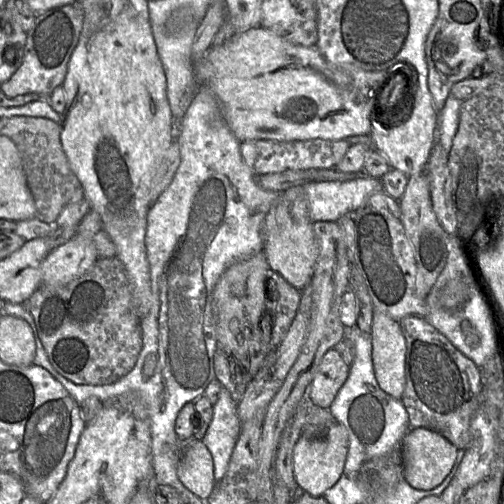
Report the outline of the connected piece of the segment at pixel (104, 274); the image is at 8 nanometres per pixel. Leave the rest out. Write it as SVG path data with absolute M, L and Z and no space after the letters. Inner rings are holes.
M118 257L98 258L92 267L82 276L61 286L39 286L29 297L27 302L23 304L27 311L31 314L39 340L49 358L54 369L69 381L75 384L103 386L117 382L124 377L134 367L137 357L142 349L142 333L140 328L140 320L136 317L132 305L132 285L124 265Z

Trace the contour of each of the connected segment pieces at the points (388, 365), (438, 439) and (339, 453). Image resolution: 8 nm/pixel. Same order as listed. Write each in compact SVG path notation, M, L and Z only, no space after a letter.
M374 308L371 336L378 384L387 394L402 399L406 386L407 342L399 321Z
M410 428L402 440L404 478L411 487L428 491L438 487L451 472L458 448L440 433L427 428Z
M335 422L323 438L307 439L301 437L294 446L293 470L296 482L301 491L315 497L321 497L340 479L349 447L349 437L345 426Z

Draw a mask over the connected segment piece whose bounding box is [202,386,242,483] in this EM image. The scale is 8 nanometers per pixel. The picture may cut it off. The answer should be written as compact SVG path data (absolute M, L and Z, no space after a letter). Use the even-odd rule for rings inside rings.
M222 386L214 405L213 417L202 439L211 454L215 482L225 475L232 452L241 432L241 422L237 414L238 404Z

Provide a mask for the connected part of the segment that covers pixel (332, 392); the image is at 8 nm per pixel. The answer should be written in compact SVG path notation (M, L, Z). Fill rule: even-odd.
M336 348L323 356L314 379L310 384L309 397L313 404L330 408L337 393L346 382L350 366L344 361Z

